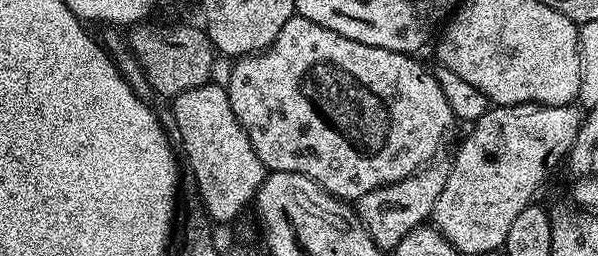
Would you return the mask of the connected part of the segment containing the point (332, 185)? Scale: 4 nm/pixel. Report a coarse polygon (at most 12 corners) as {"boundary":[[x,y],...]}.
{"boundary":[[301,16],[238,58],[229,107],[272,173],[340,201],[451,129],[415,55]]}

